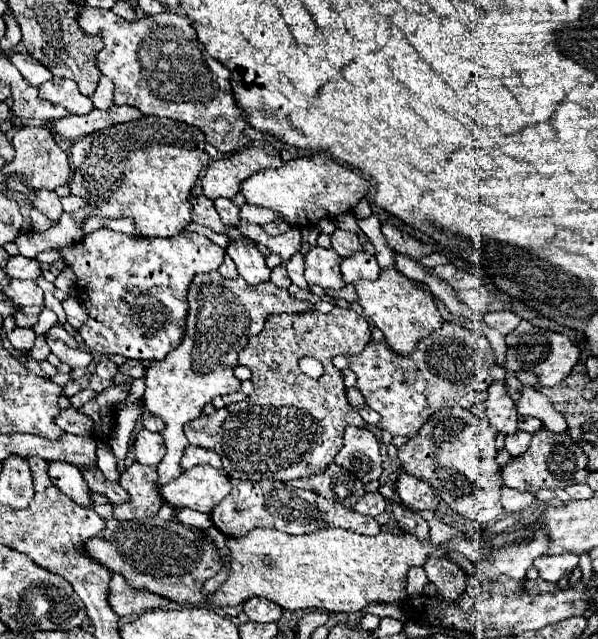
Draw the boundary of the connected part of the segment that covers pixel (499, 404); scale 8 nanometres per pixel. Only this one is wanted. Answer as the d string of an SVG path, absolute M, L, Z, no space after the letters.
M491 384L487 400L487 420L503 436L517 432L517 412L515 402L507 396L505 384Z

